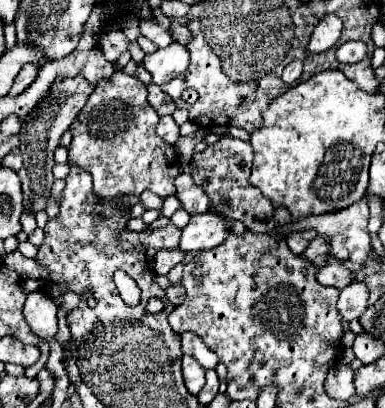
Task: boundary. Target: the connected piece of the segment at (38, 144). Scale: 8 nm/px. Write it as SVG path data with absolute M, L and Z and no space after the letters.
M82 76L58 80L54 84L54 88L48 92L48 96L38 104L38 108L22 122L22 130L20 130L18 136L20 136L20 152L24 156L24 164L18 170L18 176L22 180L24 206L30 206L26 210L30 210L32 214L42 212L46 208L46 204L48 204L50 188L52 188L52 182L54 182L54 176L52 176L54 150L60 144L62 134L74 122L74 118L80 112L80 108L86 104L86 100L92 94L92 90L94 88Z

